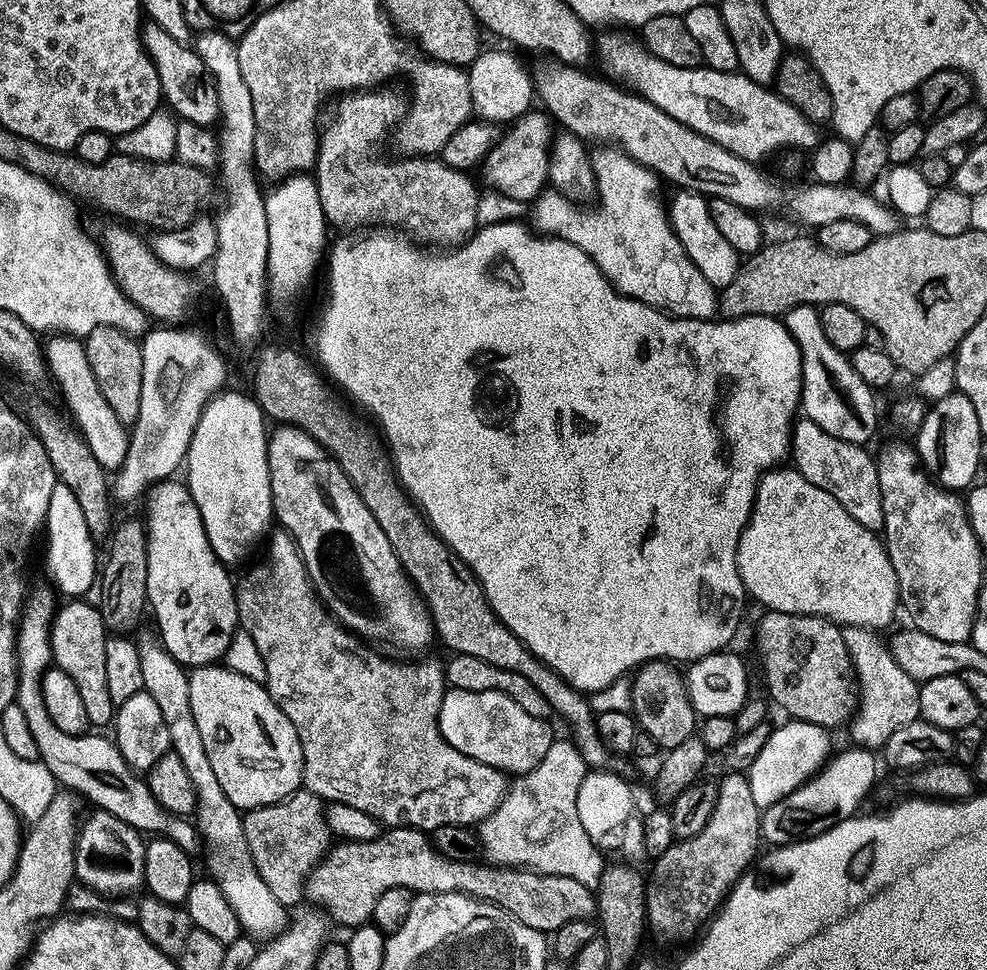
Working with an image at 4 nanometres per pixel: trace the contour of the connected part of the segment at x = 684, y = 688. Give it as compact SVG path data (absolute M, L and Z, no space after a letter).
M661 658L649 660L639 665L638 680L634 682L634 697L631 709L634 711L636 723L641 732L650 734L654 742L660 744L661 749L672 749L680 742L685 742L693 736L698 728L698 717L694 706L688 701L688 686L681 669L673 666L669 661Z

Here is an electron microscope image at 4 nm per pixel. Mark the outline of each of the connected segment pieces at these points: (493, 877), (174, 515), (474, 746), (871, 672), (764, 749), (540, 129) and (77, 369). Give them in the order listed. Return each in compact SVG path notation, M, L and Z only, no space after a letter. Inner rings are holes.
M415 830L396 834L393 840L379 838L372 841L349 840L329 847L328 855L317 864L308 880L307 899L313 900L317 909L323 910L333 921L345 924L348 930L355 930L361 924L373 919L372 911L388 890L405 888L413 894L435 894L438 892L467 892L477 900L491 902L521 920L529 930L555 934L568 924L588 922L597 915L598 896L589 885L565 876L542 876L538 872L487 866L479 868L476 862L454 861L439 852L431 839L423 832Z
M175 479L161 480L149 487L148 516L148 601L150 612L156 615L160 627L158 639L164 648L183 666L203 666L223 661L232 636L238 630L236 588L228 577L229 569L214 554L202 522L202 514L188 492L187 483L175 484Z
M449 687L440 707L440 733L454 750L512 776L535 773L554 742L551 723L526 714L514 698L498 690Z
M870 628L843 629L844 641L852 659L855 683L858 685L858 707L851 721L852 736L857 745L865 749L880 750L896 730L920 716L920 688L918 681L910 678L892 657L892 649L879 640Z
M789 719L778 727L753 755L746 775L754 802L762 810L778 803L809 781L828 762L833 748L829 729L810 722ZM832 748L832 749L831 749Z
M532 110L519 117L509 128L512 129L505 131L483 158L485 185L514 201L532 202L549 183L548 161L554 143L554 124L543 111Z
M56 334L46 344L47 371L60 383L60 390L68 399L68 408L76 415L75 427L84 437L85 443L108 474L123 468L128 453L129 429L114 416L114 411L107 405L102 391L98 388L94 372L87 362L83 343L63 334Z

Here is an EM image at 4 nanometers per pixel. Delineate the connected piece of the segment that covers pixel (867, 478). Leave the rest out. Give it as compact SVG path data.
M804 418L795 425L792 442L800 447L800 472L814 486L834 494L838 502L862 526L873 530L880 530L886 524L884 513L884 498L880 483L876 460L867 451L867 447L850 442L842 442L842 438L834 438L826 434L814 421Z

